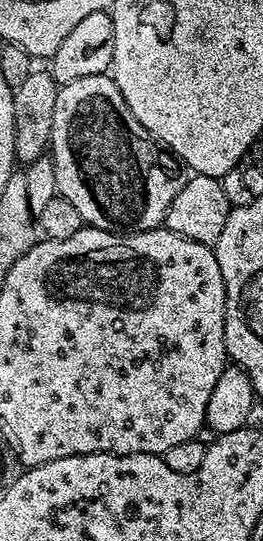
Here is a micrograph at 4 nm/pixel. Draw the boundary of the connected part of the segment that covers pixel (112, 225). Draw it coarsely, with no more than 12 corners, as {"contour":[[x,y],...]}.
{"contour":[[112,74],[58,86],[57,193],[82,224],[164,224],[182,164]]}

